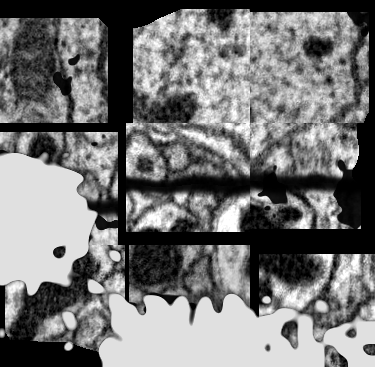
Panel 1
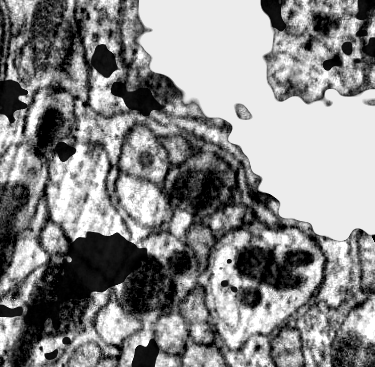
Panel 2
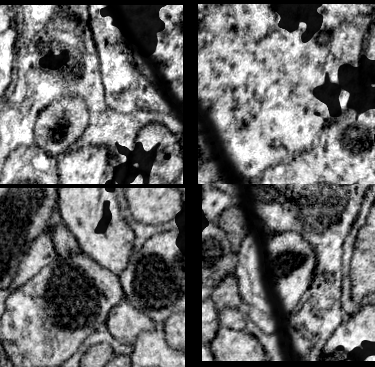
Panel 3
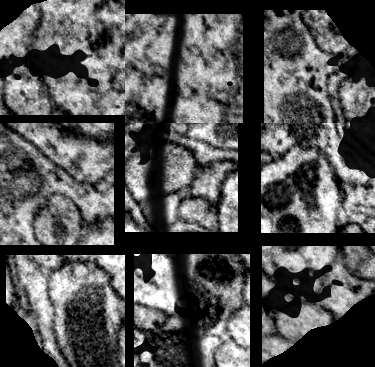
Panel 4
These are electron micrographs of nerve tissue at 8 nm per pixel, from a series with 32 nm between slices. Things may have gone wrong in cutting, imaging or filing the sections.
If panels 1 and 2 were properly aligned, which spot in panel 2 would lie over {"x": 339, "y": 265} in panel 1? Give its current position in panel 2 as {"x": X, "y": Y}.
{"x": 328, "y": 278}

